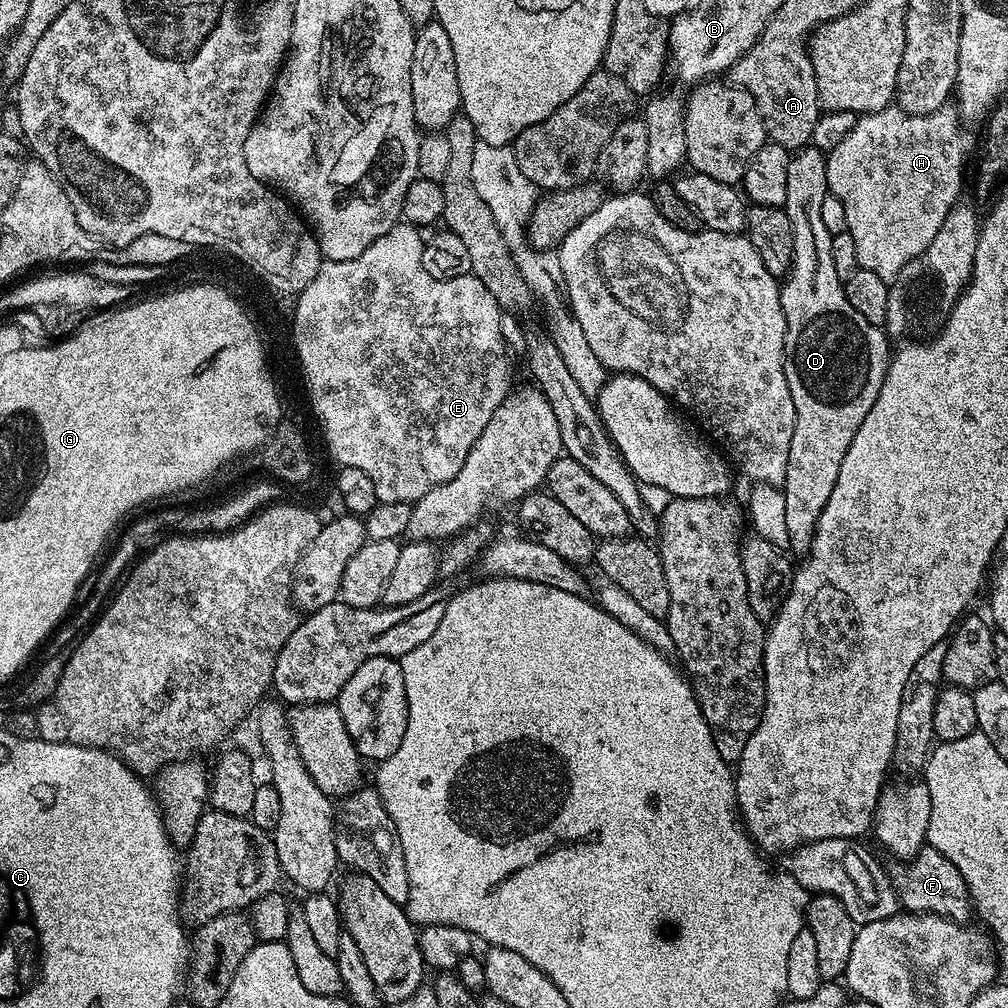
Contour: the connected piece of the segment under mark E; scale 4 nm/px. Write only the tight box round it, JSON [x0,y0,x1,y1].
[290,222,512,503]

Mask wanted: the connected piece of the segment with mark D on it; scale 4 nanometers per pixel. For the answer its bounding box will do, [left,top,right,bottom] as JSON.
[780,146,890,553]

